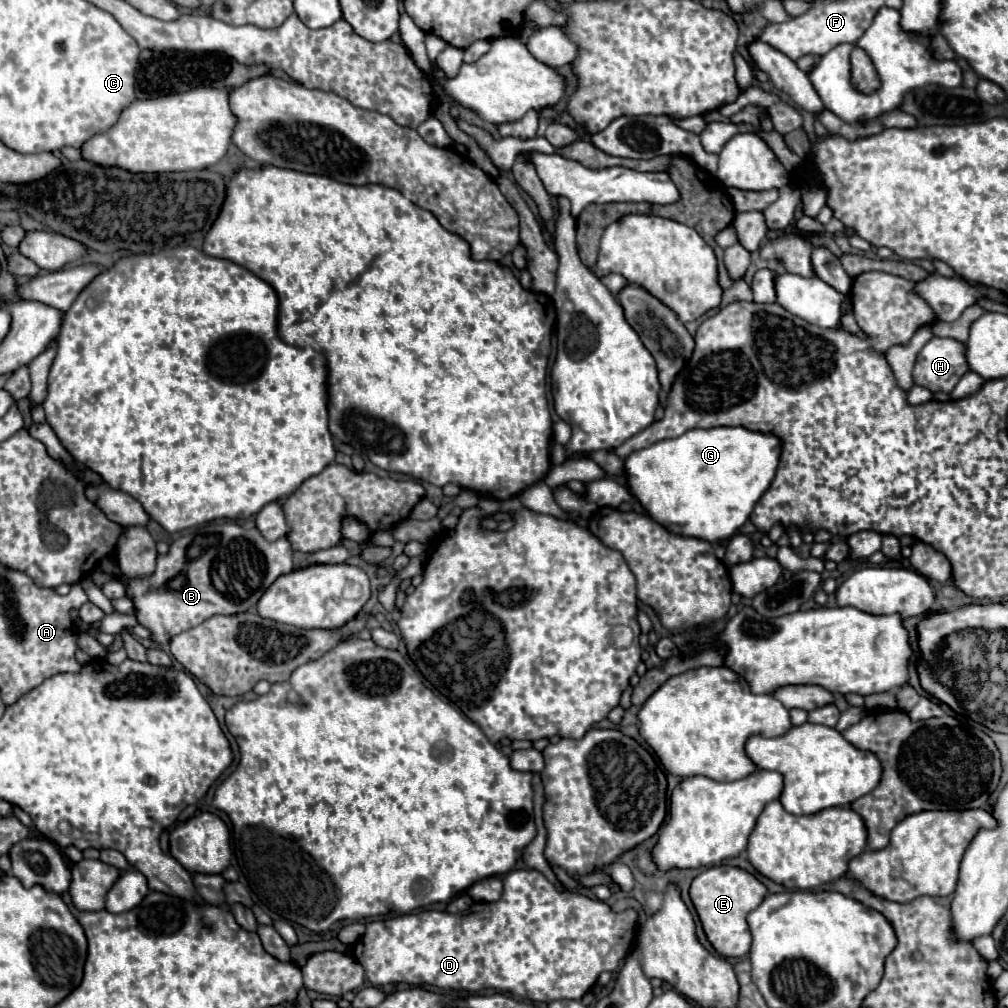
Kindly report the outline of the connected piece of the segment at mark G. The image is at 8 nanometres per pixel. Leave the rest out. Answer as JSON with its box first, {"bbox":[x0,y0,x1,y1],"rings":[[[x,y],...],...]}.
{"bbox":[626,427,780,543],"rings":[[[714,427],[686,431],[674,439],[662,439],[626,457],[628,491],[646,507],[650,519],[674,535],[696,537],[708,543],[730,539],[750,517],[756,501],[770,487],[780,441],[774,435],[754,433],[742,427]]]}

